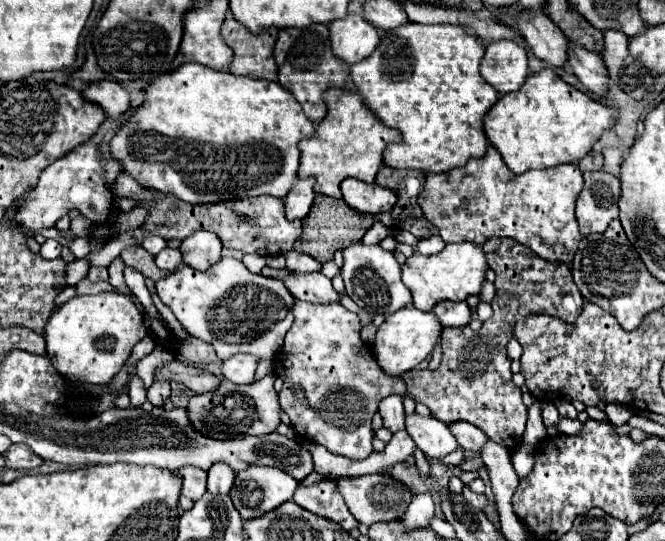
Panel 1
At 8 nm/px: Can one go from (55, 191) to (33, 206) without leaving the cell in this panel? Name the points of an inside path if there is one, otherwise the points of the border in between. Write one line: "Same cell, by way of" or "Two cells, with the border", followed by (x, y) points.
Same cell, by way of (47, 202)

